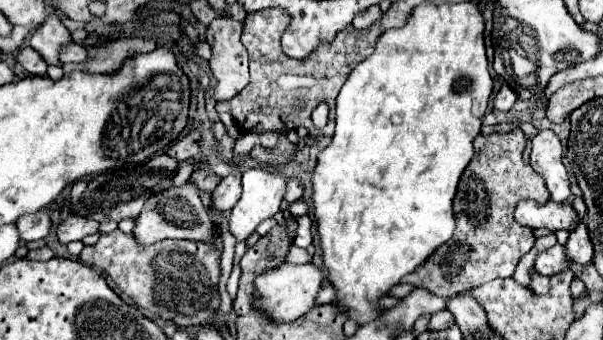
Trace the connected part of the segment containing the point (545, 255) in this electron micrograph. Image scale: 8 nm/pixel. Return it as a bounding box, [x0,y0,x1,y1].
[533,244,567,276]

